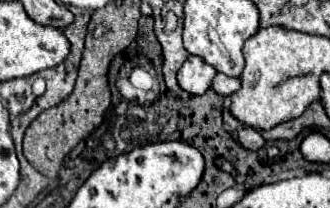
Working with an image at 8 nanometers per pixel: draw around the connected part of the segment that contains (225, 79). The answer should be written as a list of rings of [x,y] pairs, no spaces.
[[[217,74],[215,78],[213,78],[213,86],[211,86],[217,94],[221,94],[221,96],[231,96],[233,92],[237,92],[239,88],[241,88],[241,80],[239,78],[231,78],[231,76],[227,76],[227,74]]]

